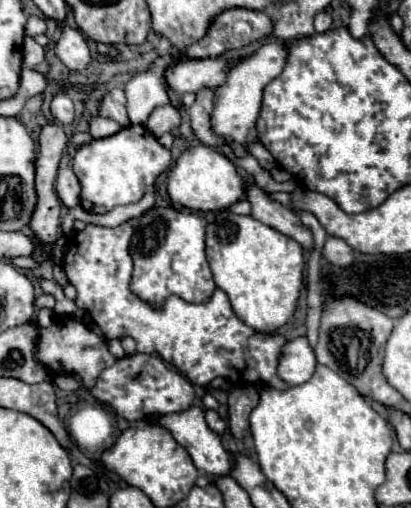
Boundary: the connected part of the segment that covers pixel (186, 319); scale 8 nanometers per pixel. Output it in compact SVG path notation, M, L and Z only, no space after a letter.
M128 222L116 228L86 224L82 232L76 232L70 238L70 250L66 250L62 260L70 284L78 290L76 306L92 316L104 338L134 338L138 352L162 356L164 362L174 364L190 382L198 386L208 386L214 378L222 376L232 386L252 384L260 388L286 390L288 382L282 382L278 376L278 358L286 338L282 334L254 330L238 320L228 294L220 288L216 288L202 304L168 296L162 306L144 302L130 290L132 234L134 228Z

